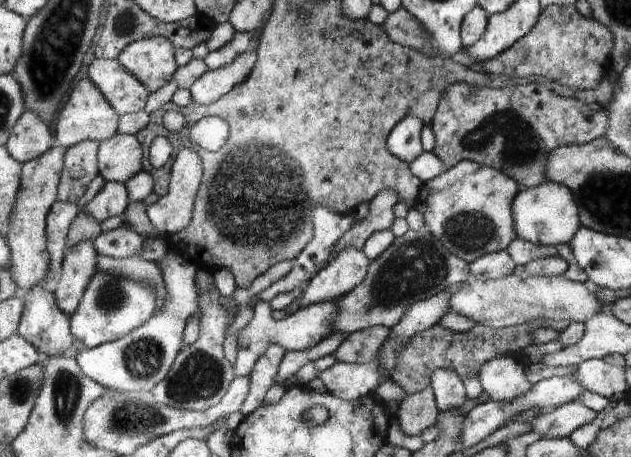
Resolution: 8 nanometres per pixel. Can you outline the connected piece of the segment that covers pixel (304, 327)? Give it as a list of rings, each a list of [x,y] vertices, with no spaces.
[[[255,296],[257,302],[252,306],[253,317],[248,325],[241,328],[237,343],[237,358],[234,366],[235,376],[245,378],[253,372],[257,360],[267,352],[271,344],[278,344],[289,352],[305,352],[309,348],[319,346],[334,334],[337,324],[337,316],[341,314],[341,308],[337,308],[337,300],[325,300],[319,304],[311,304],[305,308],[300,308],[292,315],[283,320],[273,320],[271,316],[272,306],[269,302],[261,300]]]

